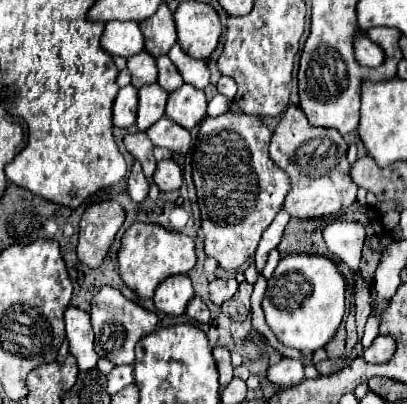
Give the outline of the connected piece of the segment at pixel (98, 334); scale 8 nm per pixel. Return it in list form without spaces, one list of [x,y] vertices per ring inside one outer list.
[[[101,287],[91,303],[91,327],[95,333],[95,351],[99,357],[109,359],[115,365],[131,365],[135,359],[135,343],[153,333],[157,327],[157,315],[125,299],[121,291],[113,287]]]

